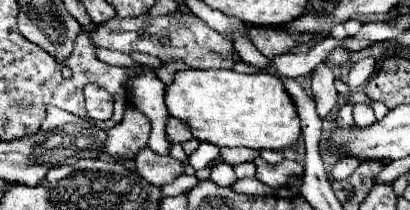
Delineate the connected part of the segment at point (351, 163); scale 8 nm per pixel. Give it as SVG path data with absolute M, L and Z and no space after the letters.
M346 156L344 160L338 160L334 166L332 166L332 176L334 180L342 180L342 178L348 178L364 160L358 160L356 156Z

